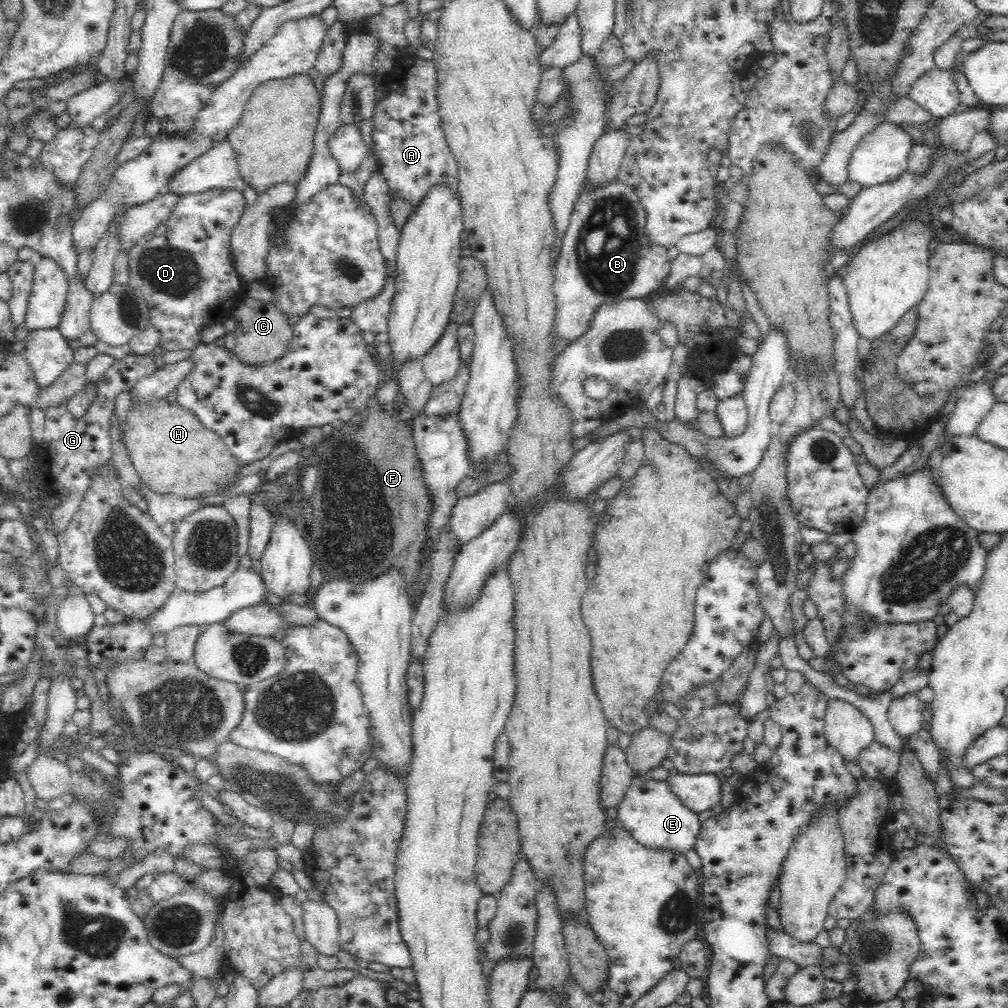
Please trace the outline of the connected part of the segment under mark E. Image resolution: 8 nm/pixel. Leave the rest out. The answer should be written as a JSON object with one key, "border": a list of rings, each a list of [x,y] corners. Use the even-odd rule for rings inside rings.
{"border":[[[635,776],[624,793],[624,798],[621,798],[616,807],[619,826],[630,831],[632,837],[644,846],[666,846],[686,853],[694,848],[696,838],[701,832],[698,813],[684,806],[667,780],[660,781]]]}

